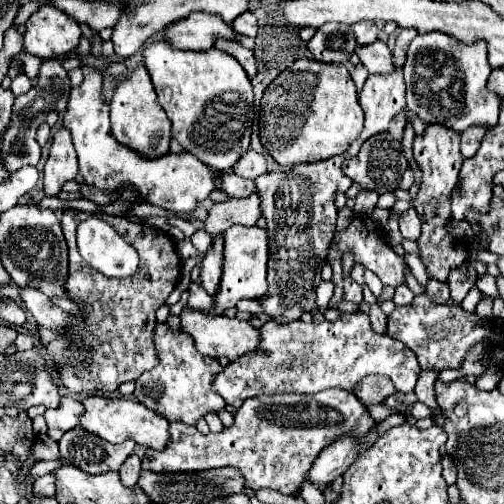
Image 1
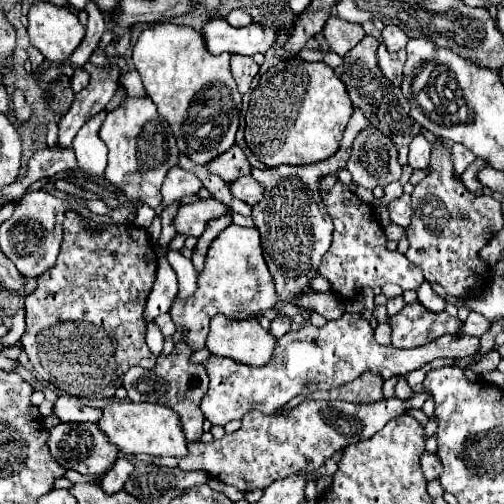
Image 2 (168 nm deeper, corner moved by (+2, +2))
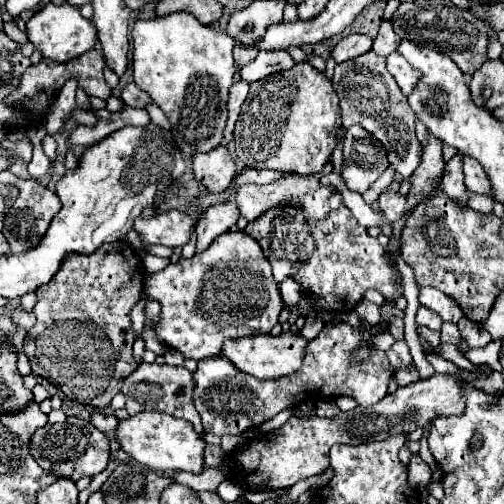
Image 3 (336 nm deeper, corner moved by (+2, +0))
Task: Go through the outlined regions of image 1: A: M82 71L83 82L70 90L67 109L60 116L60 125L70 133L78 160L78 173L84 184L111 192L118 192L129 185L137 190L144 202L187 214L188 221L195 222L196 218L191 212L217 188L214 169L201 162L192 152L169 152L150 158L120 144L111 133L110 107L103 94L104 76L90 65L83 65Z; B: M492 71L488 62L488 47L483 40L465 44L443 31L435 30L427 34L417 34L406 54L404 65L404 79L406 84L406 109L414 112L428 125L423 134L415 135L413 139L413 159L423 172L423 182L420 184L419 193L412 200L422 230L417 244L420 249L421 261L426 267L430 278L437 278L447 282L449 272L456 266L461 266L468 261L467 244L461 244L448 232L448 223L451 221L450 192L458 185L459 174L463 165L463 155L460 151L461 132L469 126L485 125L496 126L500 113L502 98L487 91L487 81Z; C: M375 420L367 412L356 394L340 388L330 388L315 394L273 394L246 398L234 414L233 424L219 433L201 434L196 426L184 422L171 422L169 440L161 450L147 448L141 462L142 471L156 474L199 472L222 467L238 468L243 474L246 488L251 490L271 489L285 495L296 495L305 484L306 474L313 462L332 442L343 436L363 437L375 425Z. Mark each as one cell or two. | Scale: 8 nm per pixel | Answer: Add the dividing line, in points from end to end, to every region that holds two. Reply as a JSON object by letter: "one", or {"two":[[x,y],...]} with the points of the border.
{"A":"one","B":{"two":[[428,124],[444,124],[460,133]]},"C":"one"}

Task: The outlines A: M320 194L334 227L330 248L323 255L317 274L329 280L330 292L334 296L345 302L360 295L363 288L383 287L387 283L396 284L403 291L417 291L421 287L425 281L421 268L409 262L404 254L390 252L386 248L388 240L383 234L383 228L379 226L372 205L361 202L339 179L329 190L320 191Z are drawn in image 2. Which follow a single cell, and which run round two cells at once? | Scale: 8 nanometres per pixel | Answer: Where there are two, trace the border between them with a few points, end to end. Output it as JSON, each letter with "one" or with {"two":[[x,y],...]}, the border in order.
{"A":"one"}

